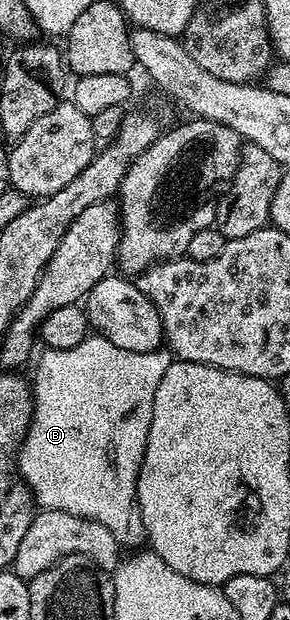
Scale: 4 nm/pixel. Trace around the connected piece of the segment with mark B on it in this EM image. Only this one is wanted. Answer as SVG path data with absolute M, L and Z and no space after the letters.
M89 334L82 342L78 342L78 346L44 348L41 353L40 361L38 361L39 356L35 361L35 364L37 363L36 380L34 376L31 381L32 421L29 422L28 432L21 440L18 449L18 475L21 481L32 489L32 499L41 509L66 510L66 514L74 514L82 518L90 518L94 522L102 522L106 526L106 530L110 530L110 534L114 534L121 549L139 549L146 540L146 526L142 522L142 514L138 510L138 498L136 497L138 474L146 450L146 438L150 434L150 418L154 414L154 390L158 390L158 382L162 382L162 374L166 374L166 370L171 366L174 357L168 350L154 352L122 350L122 346L114 346L114 342L110 342L99 334Z

